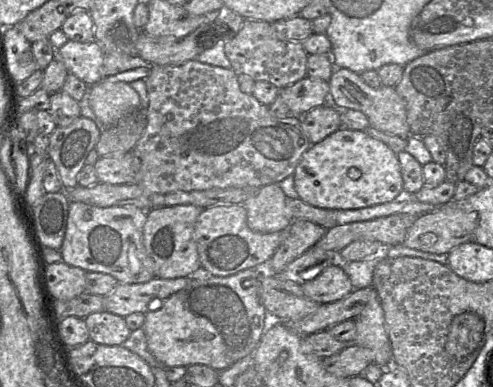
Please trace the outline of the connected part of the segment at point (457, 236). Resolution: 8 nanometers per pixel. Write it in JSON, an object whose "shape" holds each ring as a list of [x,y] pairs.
{"shape":[[[439,206],[417,218],[401,245],[433,254],[448,254],[457,246],[472,241],[477,226],[476,211]]]}

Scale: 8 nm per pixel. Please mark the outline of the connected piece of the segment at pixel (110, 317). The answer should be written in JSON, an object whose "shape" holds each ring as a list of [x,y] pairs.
{"shape":[[[95,312],[84,318],[89,340],[107,346],[120,346],[130,336],[125,318],[111,312]]]}

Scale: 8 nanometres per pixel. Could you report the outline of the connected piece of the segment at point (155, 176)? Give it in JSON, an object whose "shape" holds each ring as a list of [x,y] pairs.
{"shape":[[[192,59],[180,65],[153,65],[150,75],[145,81],[149,96],[147,125],[132,151],[141,161],[140,170],[136,175],[136,184],[152,194],[202,191],[214,188],[261,188],[269,184],[280,183],[283,179],[293,175],[303,153],[312,145],[303,130],[302,115],[290,115],[284,118],[276,117],[270,112],[269,106],[260,103],[252,94],[246,94],[240,90],[237,73],[232,69],[212,66]]]}

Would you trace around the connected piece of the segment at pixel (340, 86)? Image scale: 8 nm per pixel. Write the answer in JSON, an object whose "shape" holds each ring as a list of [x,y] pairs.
{"shape":[[[335,67],[328,81],[329,95],[332,97],[339,111],[354,109],[363,112],[369,120],[370,126],[383,132],[408,138],[410,128],[407,122],[406,106],[397,93],[395,86],[382,85],[373,88],[365,83],[361,75],[347,68]]]}

